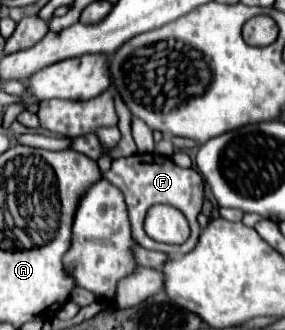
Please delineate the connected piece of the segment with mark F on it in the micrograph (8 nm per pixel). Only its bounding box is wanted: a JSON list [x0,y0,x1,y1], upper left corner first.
[103,153,205,257]

